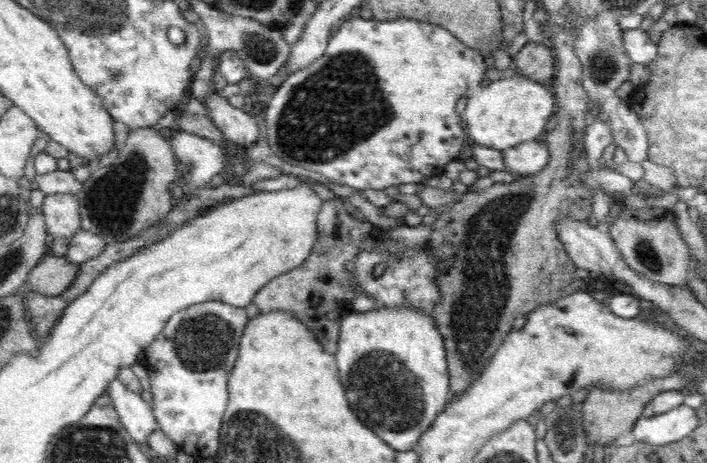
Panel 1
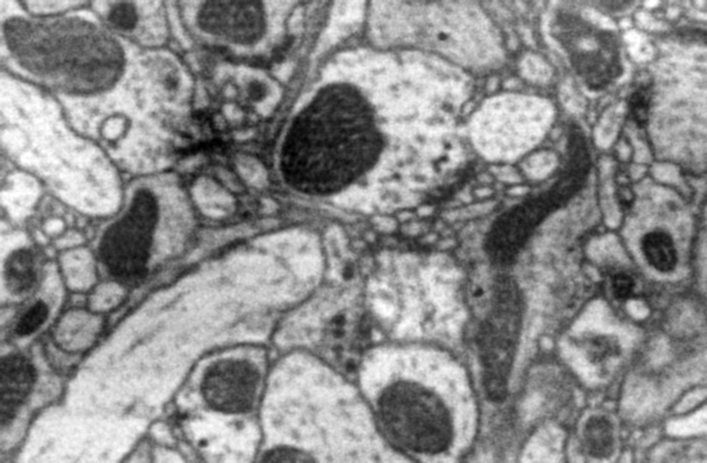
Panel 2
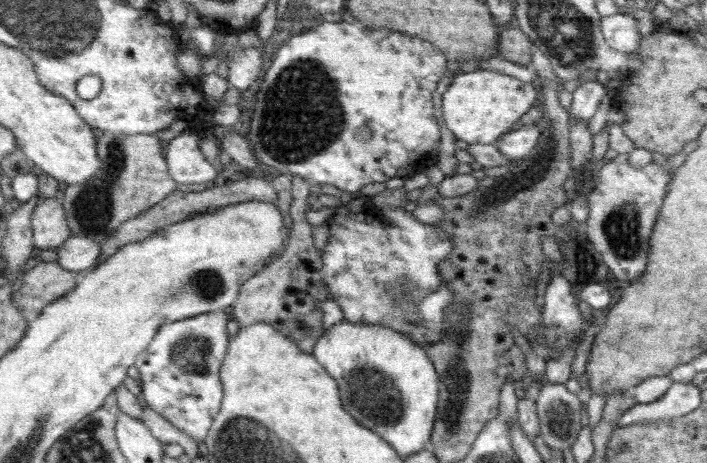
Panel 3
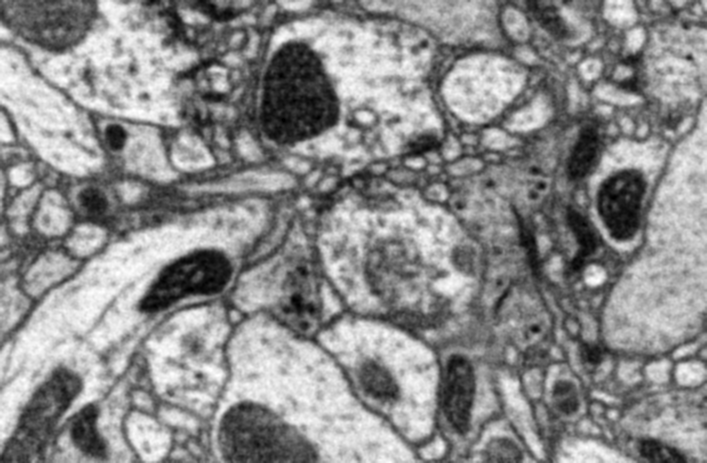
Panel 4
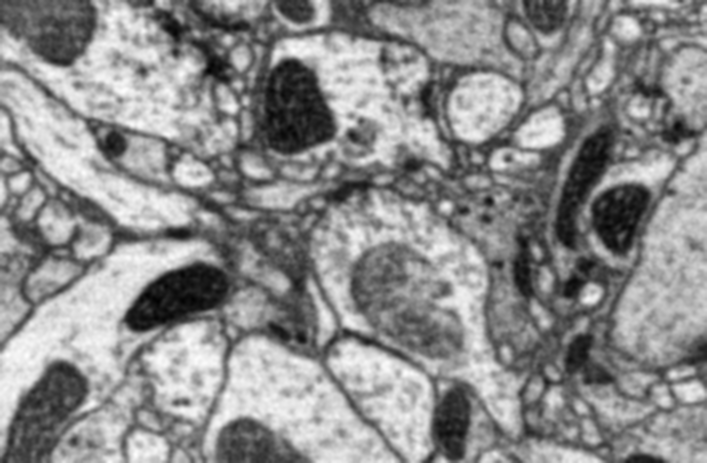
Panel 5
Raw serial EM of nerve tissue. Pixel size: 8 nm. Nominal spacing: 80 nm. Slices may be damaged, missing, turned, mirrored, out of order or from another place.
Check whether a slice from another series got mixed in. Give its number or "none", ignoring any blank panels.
none

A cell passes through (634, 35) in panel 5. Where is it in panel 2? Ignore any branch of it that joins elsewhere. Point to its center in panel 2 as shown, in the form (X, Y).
(638, 44)

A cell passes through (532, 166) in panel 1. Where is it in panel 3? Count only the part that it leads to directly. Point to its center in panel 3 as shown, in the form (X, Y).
(519, 143)

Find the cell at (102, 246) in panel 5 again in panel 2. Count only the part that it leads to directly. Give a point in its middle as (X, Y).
(107, 296)

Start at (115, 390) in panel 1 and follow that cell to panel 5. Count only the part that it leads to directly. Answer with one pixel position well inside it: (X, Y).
(147, 452)

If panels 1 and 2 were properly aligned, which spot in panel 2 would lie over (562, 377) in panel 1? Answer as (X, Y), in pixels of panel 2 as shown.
(589, 383)

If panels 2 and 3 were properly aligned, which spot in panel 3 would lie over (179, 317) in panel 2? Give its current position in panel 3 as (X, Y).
(144, 280)

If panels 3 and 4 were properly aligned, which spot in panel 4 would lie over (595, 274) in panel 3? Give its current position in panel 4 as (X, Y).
(596, 254)

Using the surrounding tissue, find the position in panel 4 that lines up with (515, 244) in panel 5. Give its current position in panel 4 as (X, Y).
(516, 225)

